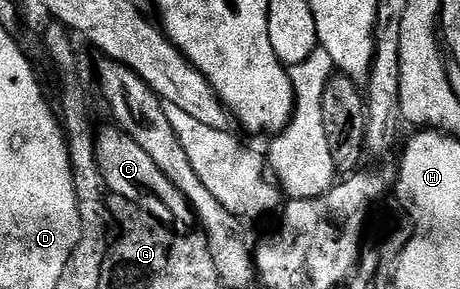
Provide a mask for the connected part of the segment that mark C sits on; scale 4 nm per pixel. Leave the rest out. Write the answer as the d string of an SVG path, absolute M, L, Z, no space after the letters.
M115 125L107 126L102 129L100 127L95 132L97 165L104 178L105 188L111 194L113 191L124 199L148 199L153 195L184 226L181 228L195 228L192 226L197 226L198 223L196 212L192 210L192 205L182 189L178 189L178 185L174 185L174 181L170 181L170 177L166 177L166 173L158 169L153 159L138 146L138 141L134 141Z

